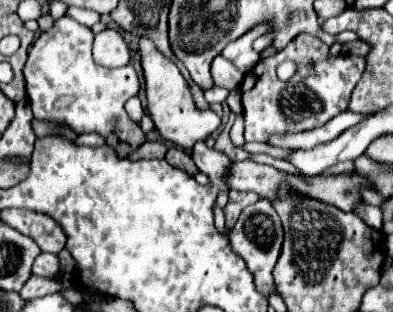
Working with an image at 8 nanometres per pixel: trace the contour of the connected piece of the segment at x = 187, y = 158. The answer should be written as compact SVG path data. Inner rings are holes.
M172 146L172 148L168 150L166 162L172 164L172 166L176 166L176 168L180 168L180 170L184 170L184 172L190 174L190 176L194 176L194 174L198 172L198 168L196 168L190 152L186 152L186 150L182 150L182 148L176 148L176 146Z

